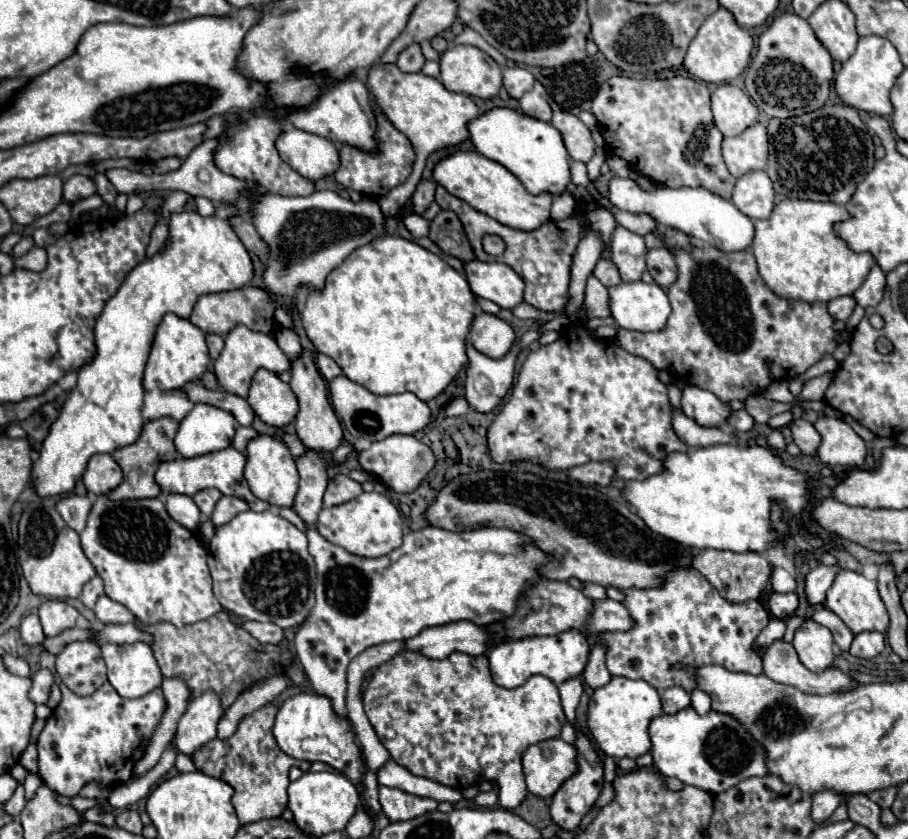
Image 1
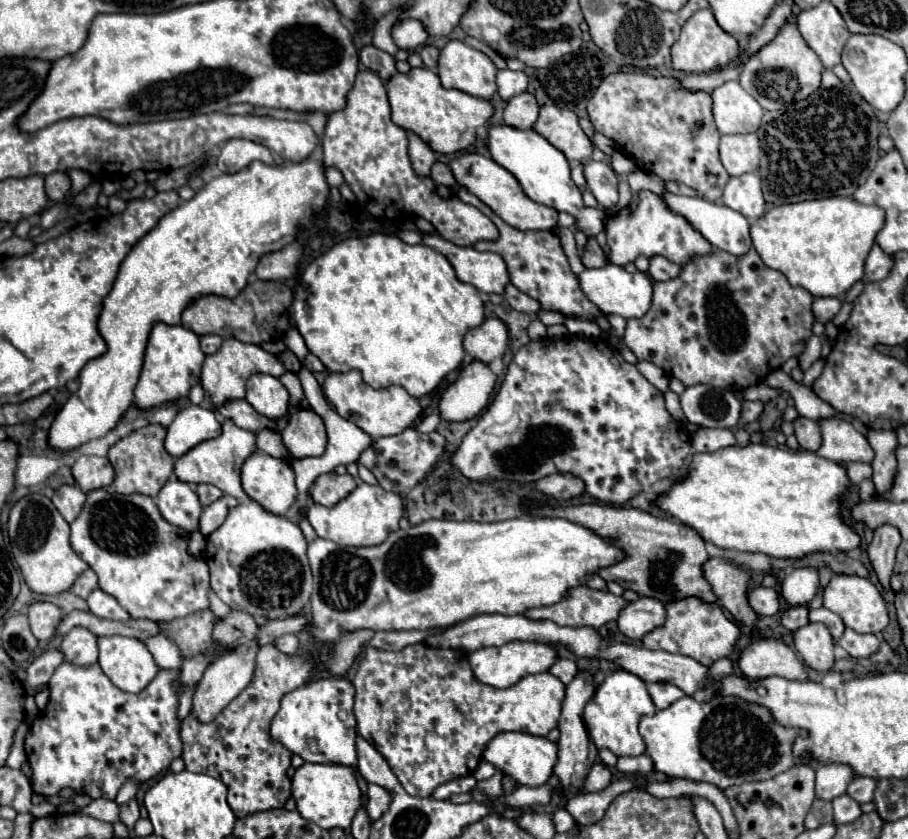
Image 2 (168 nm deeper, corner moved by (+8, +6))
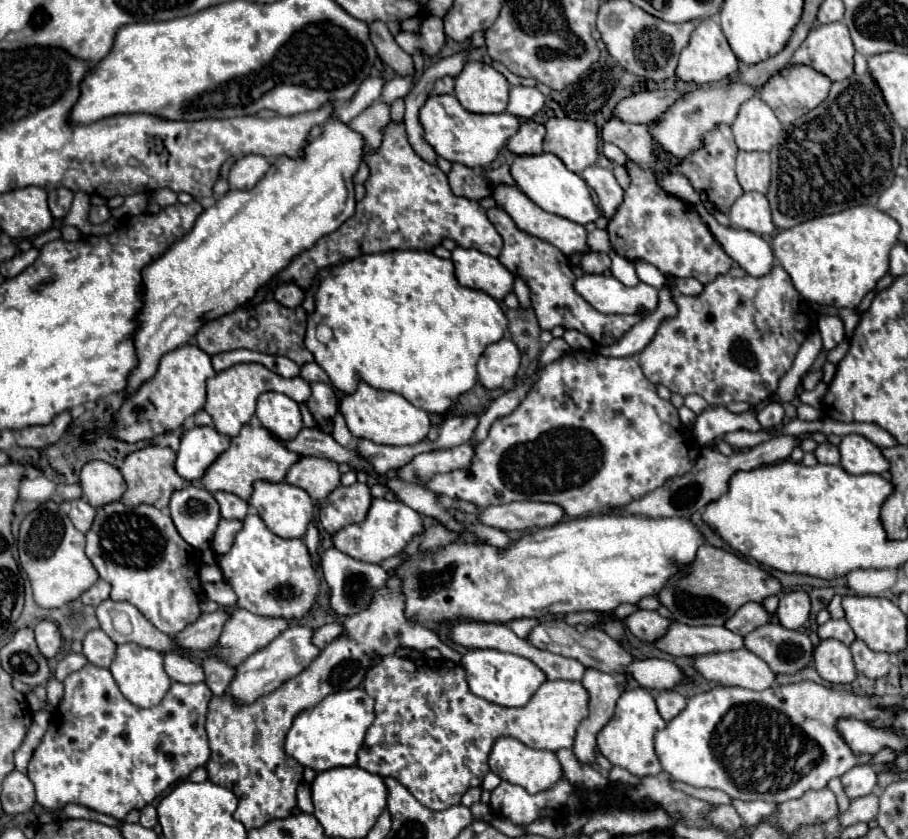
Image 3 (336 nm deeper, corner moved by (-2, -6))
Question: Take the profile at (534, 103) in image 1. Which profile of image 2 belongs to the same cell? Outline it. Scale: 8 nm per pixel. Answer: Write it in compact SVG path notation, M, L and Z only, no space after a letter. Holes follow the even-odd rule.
M522 92L520 96L512 96L504 108L504 122L516 128L532 128L538 120L538 102L534 94Z

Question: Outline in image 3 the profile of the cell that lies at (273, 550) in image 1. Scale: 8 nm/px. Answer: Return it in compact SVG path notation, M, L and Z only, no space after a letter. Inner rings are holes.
M258 514L244 518L244 528L236 534L230 552L218 558L218 566L236 592L238 606L260 616L284 616L298 622L314 604L320 586L306 544L272 534Z

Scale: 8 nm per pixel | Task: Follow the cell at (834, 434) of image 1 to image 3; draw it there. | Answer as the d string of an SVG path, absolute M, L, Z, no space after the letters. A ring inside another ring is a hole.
M848 434L840 444L842 468L850 474L882 474L890 468L890 462L882 456L882 450L860 434Z

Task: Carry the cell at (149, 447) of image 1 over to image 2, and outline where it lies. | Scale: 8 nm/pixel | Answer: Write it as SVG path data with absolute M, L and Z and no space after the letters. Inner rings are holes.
M148 424L118 440L108 452L108 460L114 466L116 478L106 490L116 494L146 494L154 498L160 492L160 488L168 482L174 468L174 458L164 448L164 436L166 436L164 426Z

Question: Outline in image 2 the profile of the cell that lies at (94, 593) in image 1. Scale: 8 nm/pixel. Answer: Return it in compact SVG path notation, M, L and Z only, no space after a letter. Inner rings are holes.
M86 570L86 572L82 572L78 578L76 578L76 582L74 582L74 586L70 588L76 596L80 596L80 598L88 598L88 594L94 590L98 586L98 576L94 574L94 570Z

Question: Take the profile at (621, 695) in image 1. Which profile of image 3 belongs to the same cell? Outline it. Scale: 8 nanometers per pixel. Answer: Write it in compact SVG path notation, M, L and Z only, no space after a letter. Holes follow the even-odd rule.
M646 688L626 690L616 704L614 718L598 734L598 750L610 760L610 764L622 766L634 776L656 776L662 772L662 766L654 752L654 734L664 726L666 722L660 718L654 698Z

